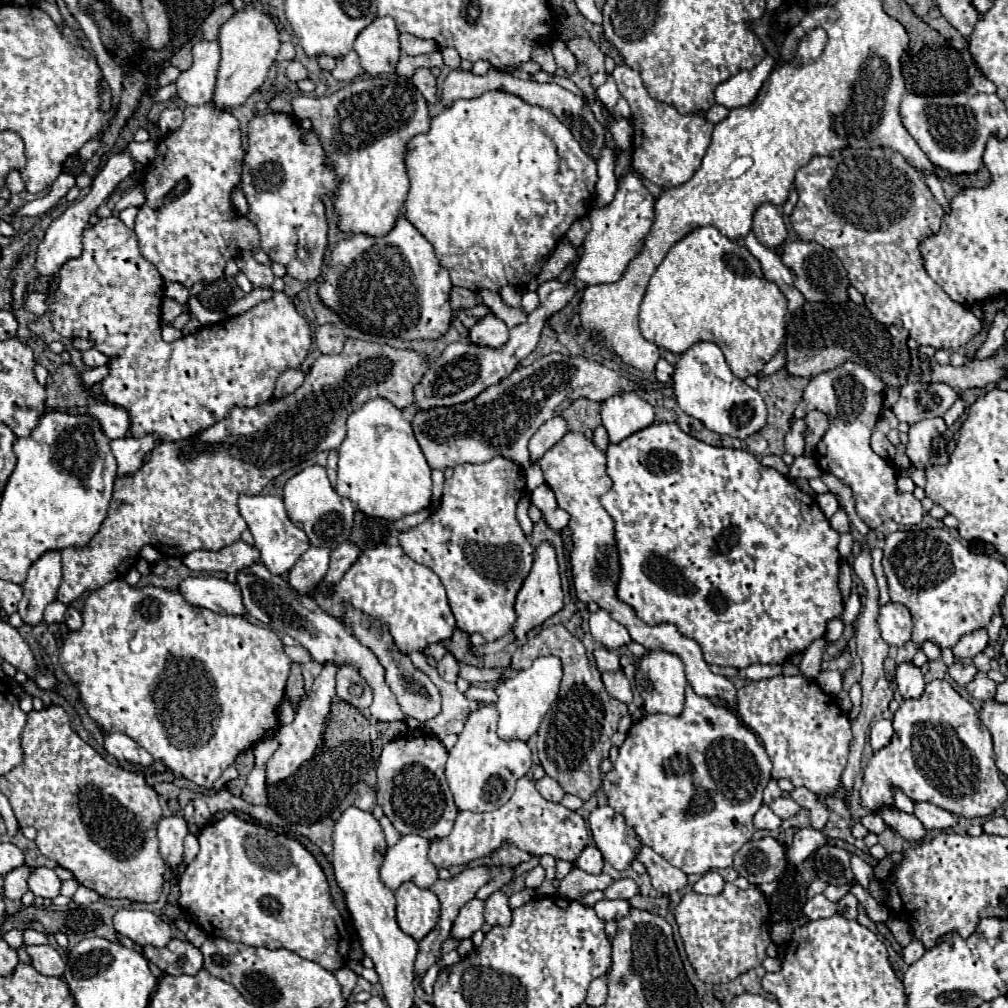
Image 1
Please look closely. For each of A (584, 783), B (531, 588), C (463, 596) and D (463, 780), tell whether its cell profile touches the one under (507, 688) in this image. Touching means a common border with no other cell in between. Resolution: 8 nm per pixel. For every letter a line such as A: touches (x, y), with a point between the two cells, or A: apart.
A: touches (559, 682)
B: apart
C: apart
D: touches (498, 733)

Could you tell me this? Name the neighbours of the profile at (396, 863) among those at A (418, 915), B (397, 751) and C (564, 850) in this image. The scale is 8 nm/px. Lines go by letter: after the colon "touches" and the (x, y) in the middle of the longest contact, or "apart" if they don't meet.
A: touches (412, 882)
B: touches (417, 834)
C: touches (430, 859)

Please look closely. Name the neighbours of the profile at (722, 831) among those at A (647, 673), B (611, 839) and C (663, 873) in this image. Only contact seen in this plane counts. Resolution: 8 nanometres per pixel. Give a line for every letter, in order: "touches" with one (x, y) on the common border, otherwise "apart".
A: touches (667, 712)
B: touches (625, 822)
C: touches (665, 858)

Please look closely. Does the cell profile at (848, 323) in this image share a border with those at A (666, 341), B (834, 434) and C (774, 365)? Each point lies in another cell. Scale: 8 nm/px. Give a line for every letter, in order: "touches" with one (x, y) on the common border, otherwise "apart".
A: touches (785, 331)
B: touches (854, 362)
C: touches (784, 357)

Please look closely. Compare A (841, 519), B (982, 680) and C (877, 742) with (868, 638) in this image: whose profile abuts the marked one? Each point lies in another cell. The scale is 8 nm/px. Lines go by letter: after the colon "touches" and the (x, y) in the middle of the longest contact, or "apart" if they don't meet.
A: apart
B: apart
C: touches (871, 723)

